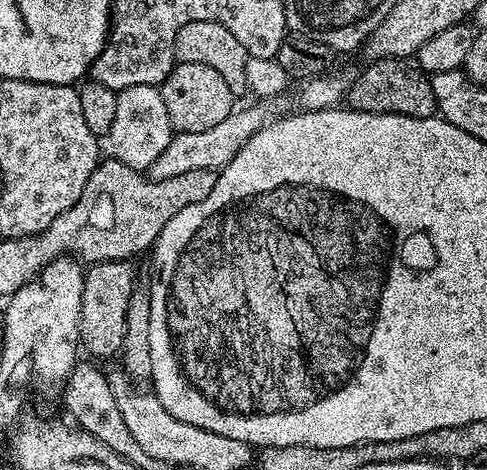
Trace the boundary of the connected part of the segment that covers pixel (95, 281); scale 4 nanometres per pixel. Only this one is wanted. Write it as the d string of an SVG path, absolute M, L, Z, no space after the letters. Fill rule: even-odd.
M128 260L119 262L94 262L84 271L82 288L82 308L80 309L80 341L96 358L114 358L124 346L126 334L126 308L132 295L132 289L138 284L138 278L132 271L133 263Z

